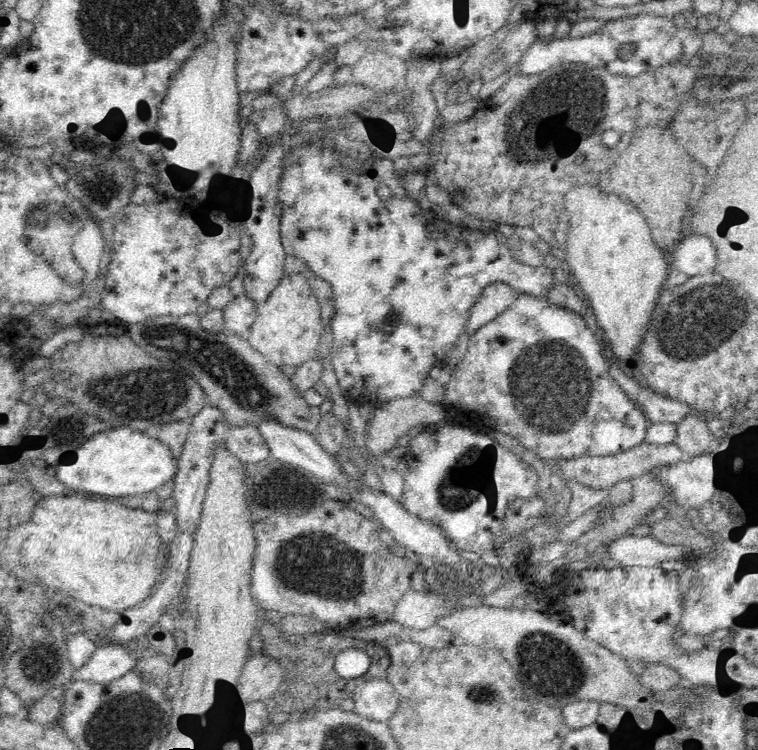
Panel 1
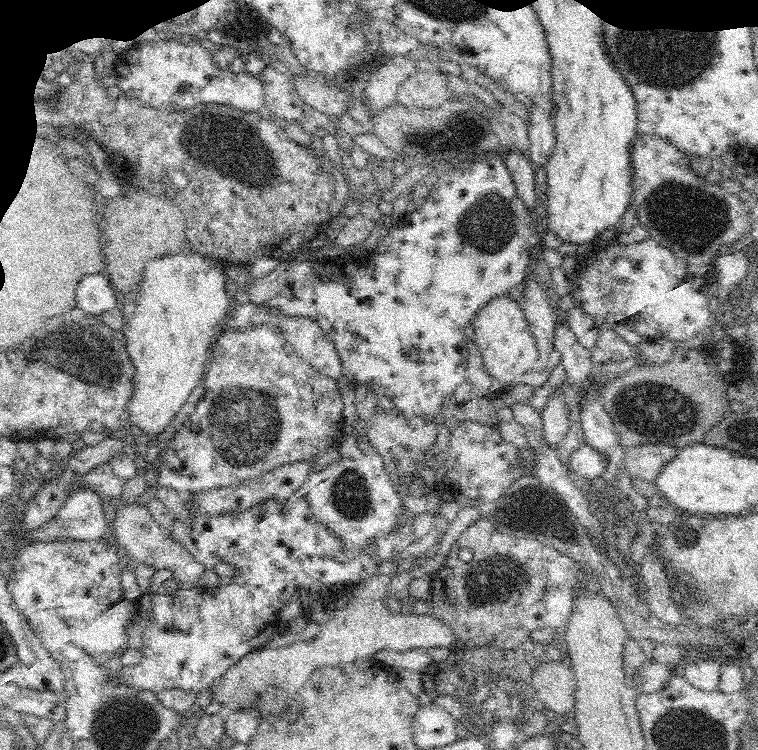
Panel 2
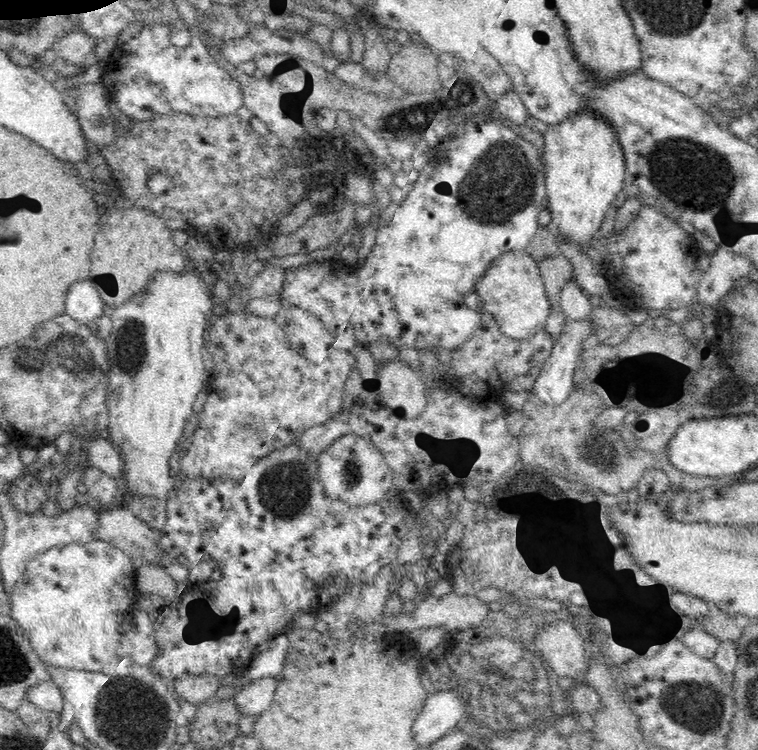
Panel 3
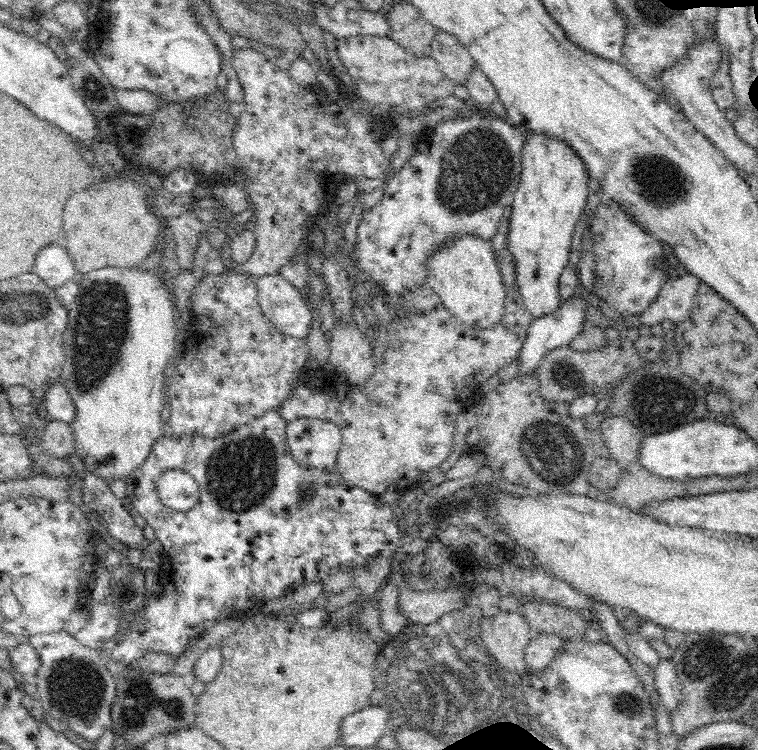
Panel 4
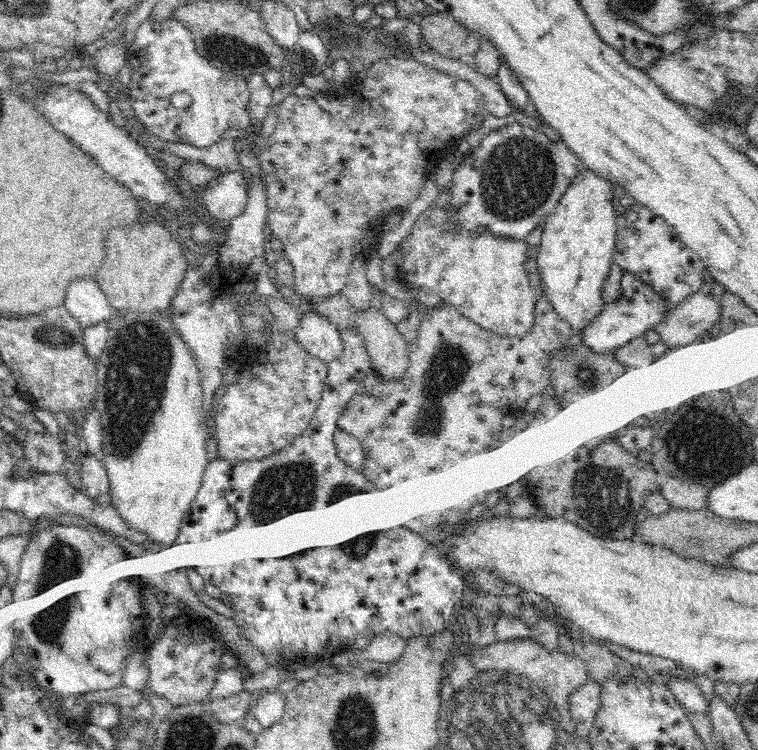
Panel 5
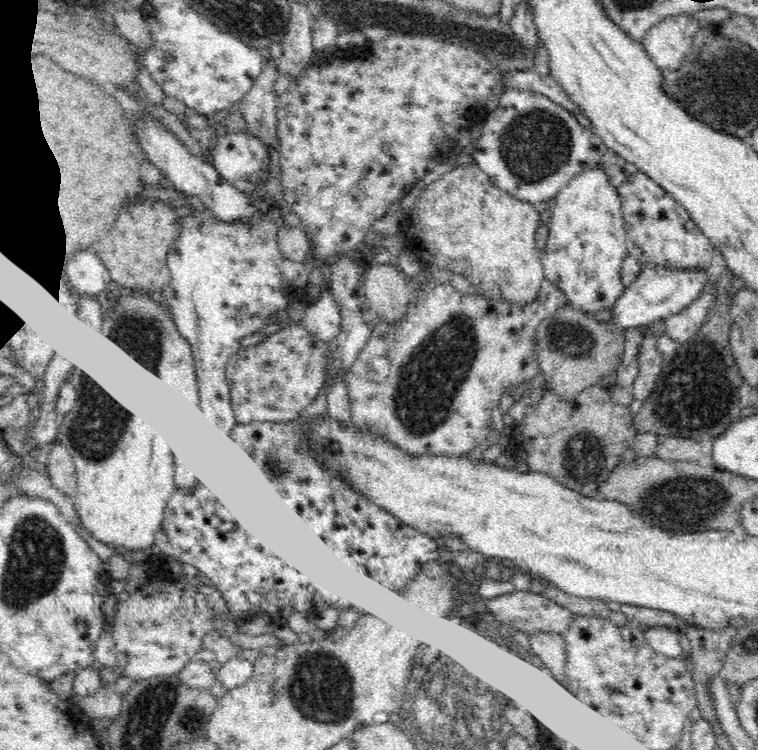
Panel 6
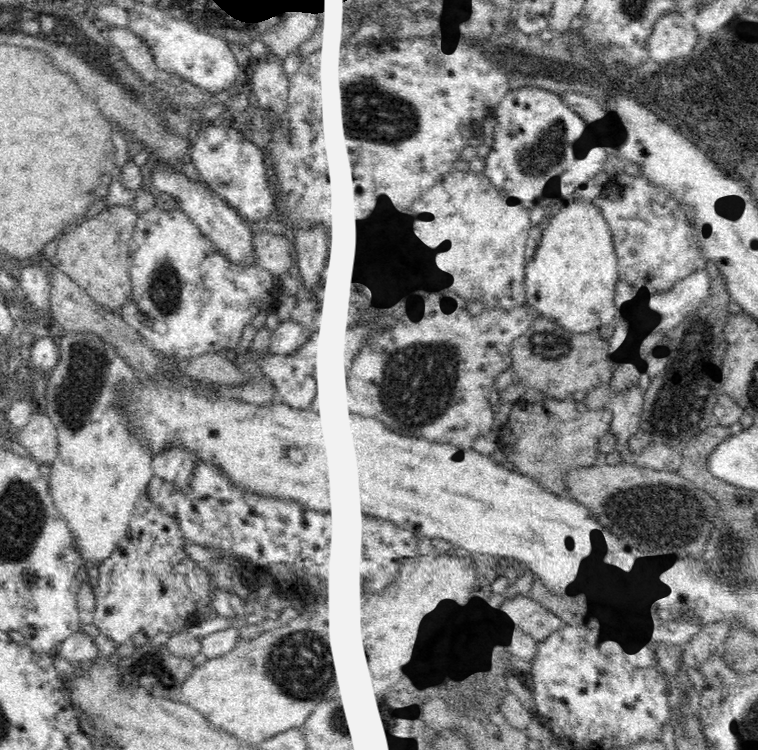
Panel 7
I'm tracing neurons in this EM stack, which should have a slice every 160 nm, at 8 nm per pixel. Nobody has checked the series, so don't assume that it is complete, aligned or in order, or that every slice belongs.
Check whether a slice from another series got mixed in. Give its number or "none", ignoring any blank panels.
none

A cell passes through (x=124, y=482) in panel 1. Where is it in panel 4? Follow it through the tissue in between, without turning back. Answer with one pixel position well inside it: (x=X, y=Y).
(x=710, y=449)

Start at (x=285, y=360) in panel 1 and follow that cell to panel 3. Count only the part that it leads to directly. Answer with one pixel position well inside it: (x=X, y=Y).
(x=512, y=290)

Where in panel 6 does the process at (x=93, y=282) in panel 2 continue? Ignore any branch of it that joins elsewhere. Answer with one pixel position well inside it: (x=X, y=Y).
(x=87, y=275)

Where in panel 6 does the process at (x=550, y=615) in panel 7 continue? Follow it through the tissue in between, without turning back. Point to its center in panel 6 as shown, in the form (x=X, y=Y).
(x=528, y=612)

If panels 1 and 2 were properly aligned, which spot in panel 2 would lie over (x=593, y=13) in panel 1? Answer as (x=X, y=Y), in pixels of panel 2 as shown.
(x=196, y=48)

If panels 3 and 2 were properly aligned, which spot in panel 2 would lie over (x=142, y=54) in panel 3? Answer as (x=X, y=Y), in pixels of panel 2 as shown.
(x=161, y=52)

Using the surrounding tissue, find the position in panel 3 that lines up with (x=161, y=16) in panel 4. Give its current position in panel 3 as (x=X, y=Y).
(x=174, y=53)

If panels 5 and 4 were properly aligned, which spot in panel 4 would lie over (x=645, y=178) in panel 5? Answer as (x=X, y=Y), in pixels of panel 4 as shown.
(x=613, y=160)

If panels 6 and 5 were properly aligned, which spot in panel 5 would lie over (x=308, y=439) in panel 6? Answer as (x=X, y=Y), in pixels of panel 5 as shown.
(x=309, y=466)

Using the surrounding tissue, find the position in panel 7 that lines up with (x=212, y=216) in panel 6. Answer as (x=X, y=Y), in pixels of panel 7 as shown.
(x=179, y=217)

